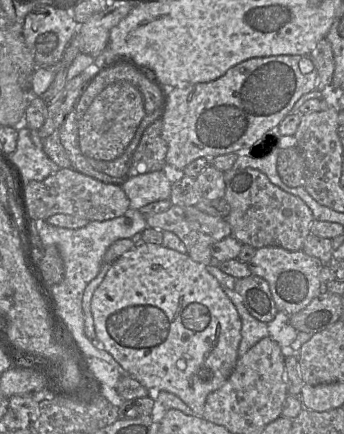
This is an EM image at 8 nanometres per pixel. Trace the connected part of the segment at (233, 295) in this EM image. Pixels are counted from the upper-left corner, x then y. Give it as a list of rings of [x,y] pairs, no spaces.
[[[223,287],[223,290],[235,306],[241,319],[241,342],[238,349],[238,356],[241,357],[258,341],[269,336],[267,323],[253,317],[243,305],[239,294],[233,289]]]

